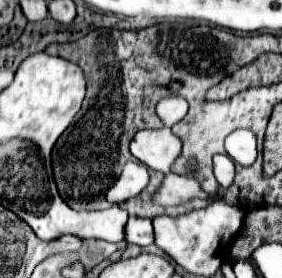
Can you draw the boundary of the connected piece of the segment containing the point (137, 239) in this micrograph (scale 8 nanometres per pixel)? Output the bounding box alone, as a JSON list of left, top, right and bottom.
[126,218,154,246]

